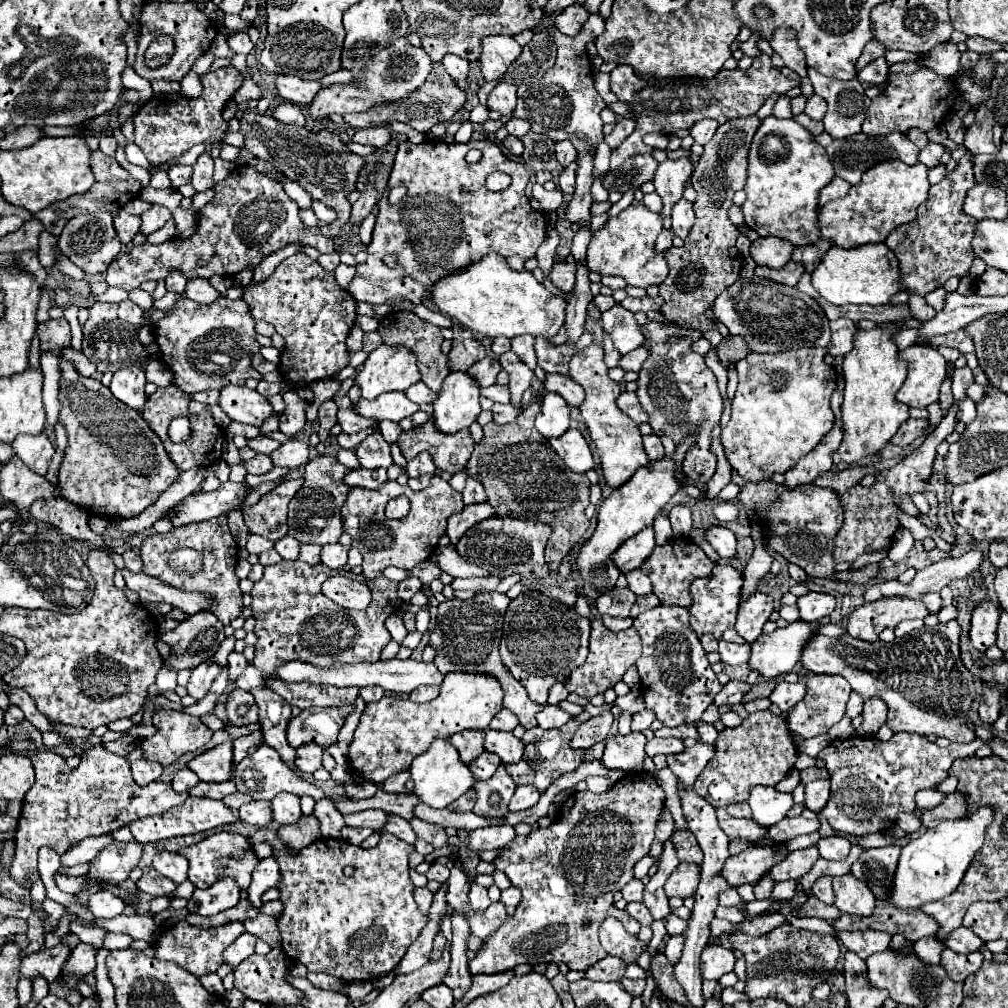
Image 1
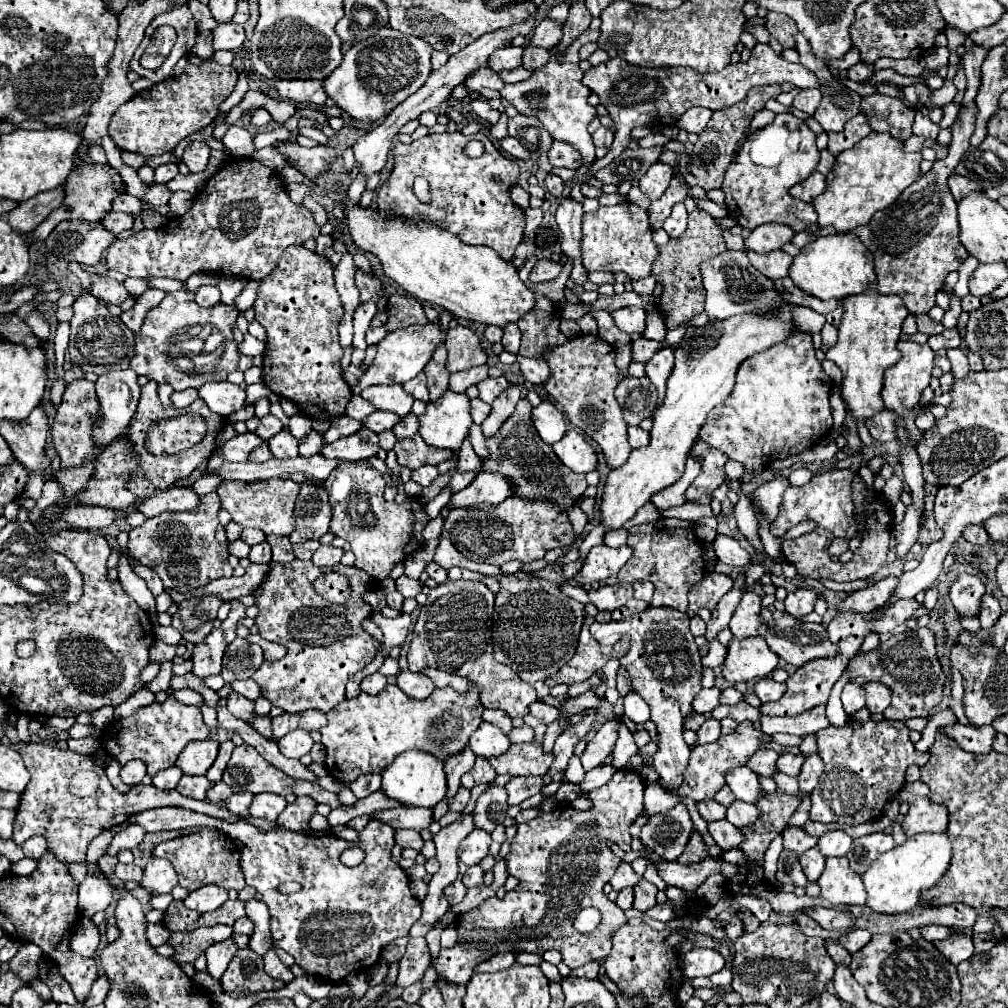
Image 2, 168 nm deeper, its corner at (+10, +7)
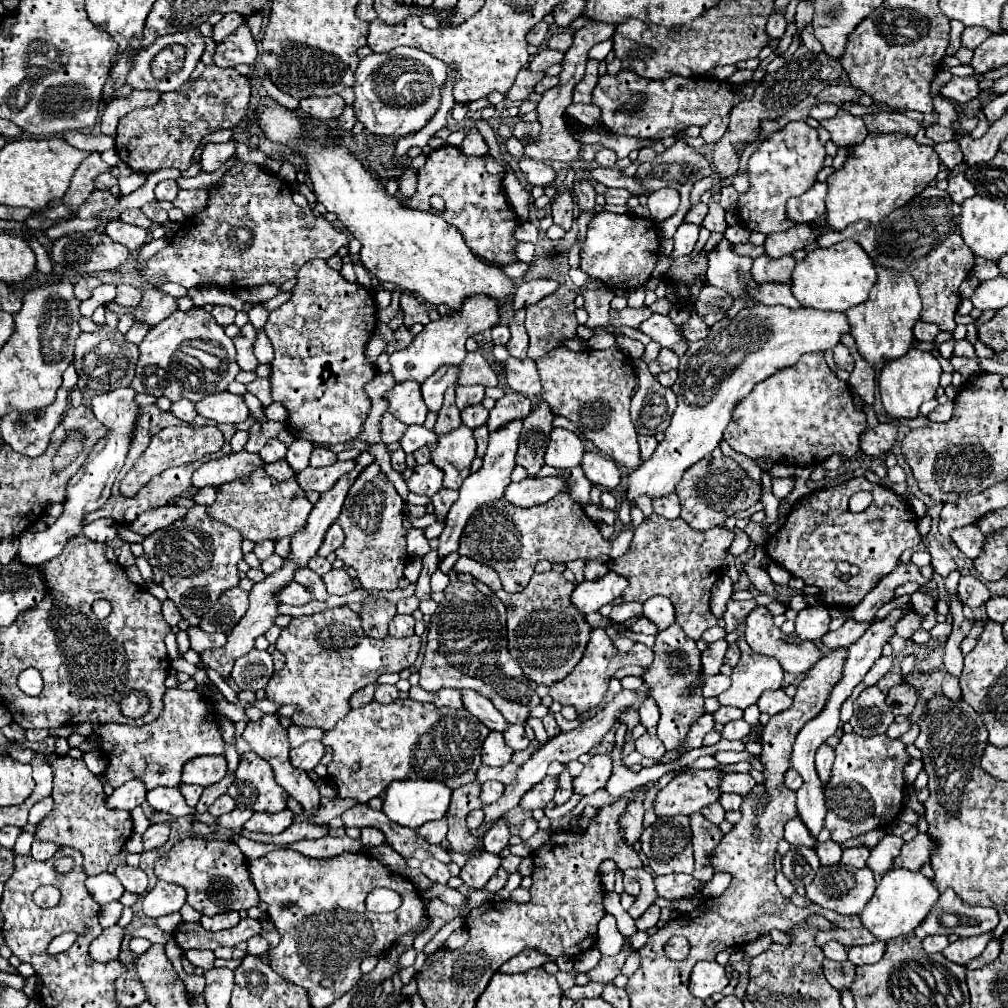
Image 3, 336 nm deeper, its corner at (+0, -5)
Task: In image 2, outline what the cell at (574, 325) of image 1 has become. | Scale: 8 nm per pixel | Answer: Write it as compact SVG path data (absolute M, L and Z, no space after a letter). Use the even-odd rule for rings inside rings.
M566 197L556 211L556 223L564 235L562 239L562 253L570 257L572 271L570 281L574 285L582 285L586 279L586 269L582 267L582 251L580 251L580 237L582 237L582 205Z

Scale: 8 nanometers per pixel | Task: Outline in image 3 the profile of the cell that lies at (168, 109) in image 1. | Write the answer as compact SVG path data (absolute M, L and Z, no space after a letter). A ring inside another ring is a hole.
M208 65L198 79L188 79L172 93L160 93L160 101L152 107L134 109L118 123L116 151L118 157L136 173L152 173L174 167L188 169L192 153L200 141L218 129L234 129L248 111L250 83L236 69Z

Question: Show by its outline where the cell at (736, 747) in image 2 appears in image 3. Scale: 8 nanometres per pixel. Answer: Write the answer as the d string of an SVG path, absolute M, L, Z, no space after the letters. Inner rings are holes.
M690 769L674 777L666 787L658 789L654 797L654 813L658 817L664 815L692 815L702 807L718 801L718 769Z

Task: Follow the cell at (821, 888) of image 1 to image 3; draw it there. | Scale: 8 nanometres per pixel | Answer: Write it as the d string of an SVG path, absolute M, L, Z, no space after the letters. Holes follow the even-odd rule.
M828 839L824 843L818 843L816 853L818 853L822 865L830 865L830 863L838 863L840 861L842 847L840 847L840 843L834 843L832 839Z

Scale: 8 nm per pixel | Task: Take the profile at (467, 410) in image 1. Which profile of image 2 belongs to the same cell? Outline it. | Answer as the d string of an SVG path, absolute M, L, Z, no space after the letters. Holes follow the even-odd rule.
M446 391L436 403L426 403L426 413L420 415L420 435L428 445L456 449L462 445L472 425L468 415L470 397L466 393Z

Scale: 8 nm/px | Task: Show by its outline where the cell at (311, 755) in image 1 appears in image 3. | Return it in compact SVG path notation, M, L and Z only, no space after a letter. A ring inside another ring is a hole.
M306 741L300 747L290 751L290 761L294 767L300 767L304 771L312 771L324 755L322 741Z

